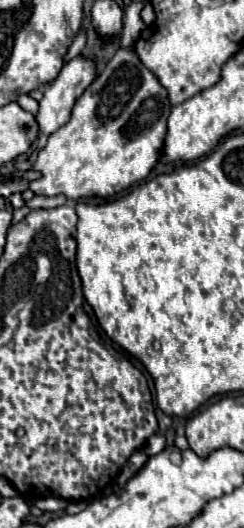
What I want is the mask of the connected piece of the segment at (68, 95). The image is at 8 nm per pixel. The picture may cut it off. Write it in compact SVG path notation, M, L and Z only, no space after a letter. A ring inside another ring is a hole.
M76 55L64 63L58 77L44 89L40 111L36 115L40 133L50 135L60 129L72 113L76 99L96 79L96 63L86 55Z

